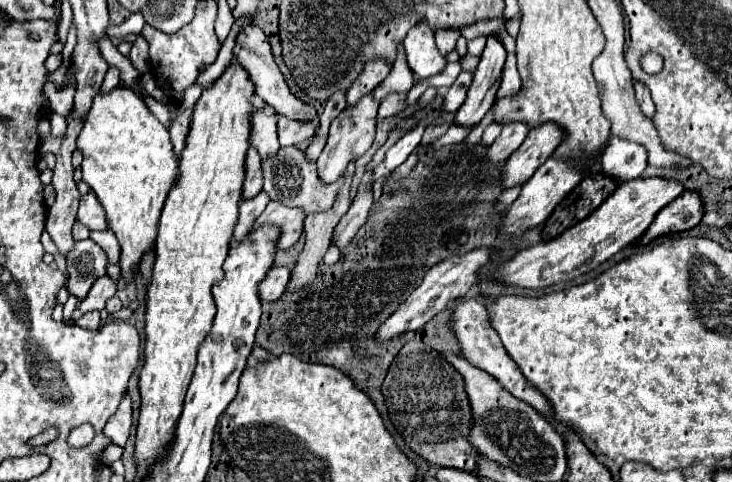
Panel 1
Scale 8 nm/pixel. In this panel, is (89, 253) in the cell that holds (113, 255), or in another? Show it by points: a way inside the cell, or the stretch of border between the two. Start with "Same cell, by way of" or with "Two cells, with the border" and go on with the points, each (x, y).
Two cells, with the border (89, 238), (93, 240), (94, 243), (97, 243), (105, 251), (105, 254), (108, 258), (108, 263)

